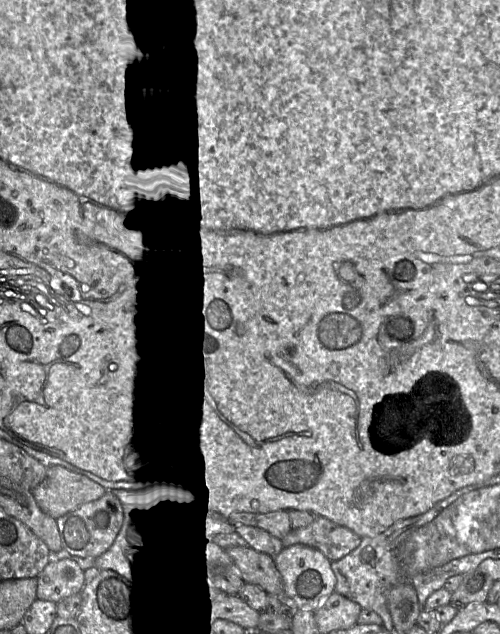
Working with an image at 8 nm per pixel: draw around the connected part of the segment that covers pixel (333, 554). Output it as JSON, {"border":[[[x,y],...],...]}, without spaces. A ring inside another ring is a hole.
{"border":[[[318,516],[309,525],[292,529],[281,542],[283,548],[296,544],[312,547],[329,561],[335,562],[356,549],[360,545],[361,537],[344,526]]]}

